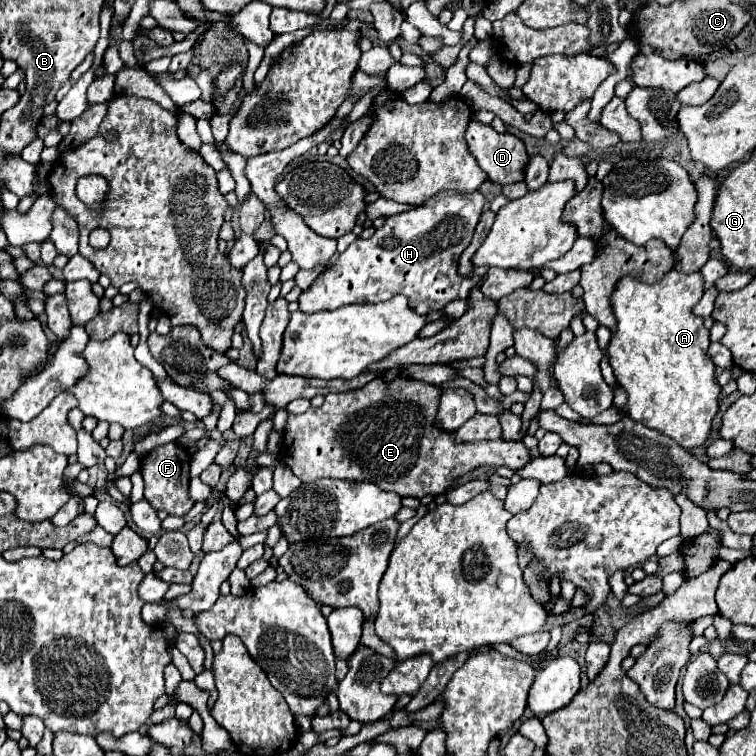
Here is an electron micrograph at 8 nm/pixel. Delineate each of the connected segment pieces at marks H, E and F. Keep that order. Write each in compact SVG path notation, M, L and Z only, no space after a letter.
M442 191L428 199L426 205L388 217L370 239L356 239L348 245L336 263L302 291L298 297L300 311L314 313L346 303L380 303L402 293L412 299L414 313L426 315L454 299L466 299L480 283L480 277L458 275L458 259L472 241L484 201L480 191Z
M380 377L362 389L328 393L322 407L310 407L302 415L288 417L280 459L304 483L322 477L372 481L384 491L416 499L446 493L464 473L480 465L504 465L518 471L530 461L530 451L524 443L498 439L496 443L456 445L454 433L434 427L440 393L438 385L414 379L384 383Z
M172 441L172 443L158 445L148 455L140 457L140 473L142 473L142 479L146 483L144 499L154 509L164 509L164 511L168 511L172 515L186 515L194 507L194 501L188 495L190 453L180 443Z

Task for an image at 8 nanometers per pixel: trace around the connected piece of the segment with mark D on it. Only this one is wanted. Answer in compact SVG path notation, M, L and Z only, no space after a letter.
M472 119L468 125L468 131L466 131L466 141L468 141L472 155L478 159L478 165L488 175L488 181L498 183L498 185L510 185L510 183L524 181L528 153L524 149L524 143L518 137L514 137L510 133L504 133L504 135L496 133L490 125L482 125L476 119Z

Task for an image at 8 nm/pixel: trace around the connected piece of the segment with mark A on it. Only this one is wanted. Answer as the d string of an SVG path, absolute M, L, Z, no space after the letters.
M676 267L652 285L624 275L612 291L616 327L612 329L606 357L618 385L628 393L628 417L668 435L684 449L704 445L718 411L720 387L708 355L710 333L702 325L702 319L692 313L702 295L702 273L694 271L694 275L686 275Z

